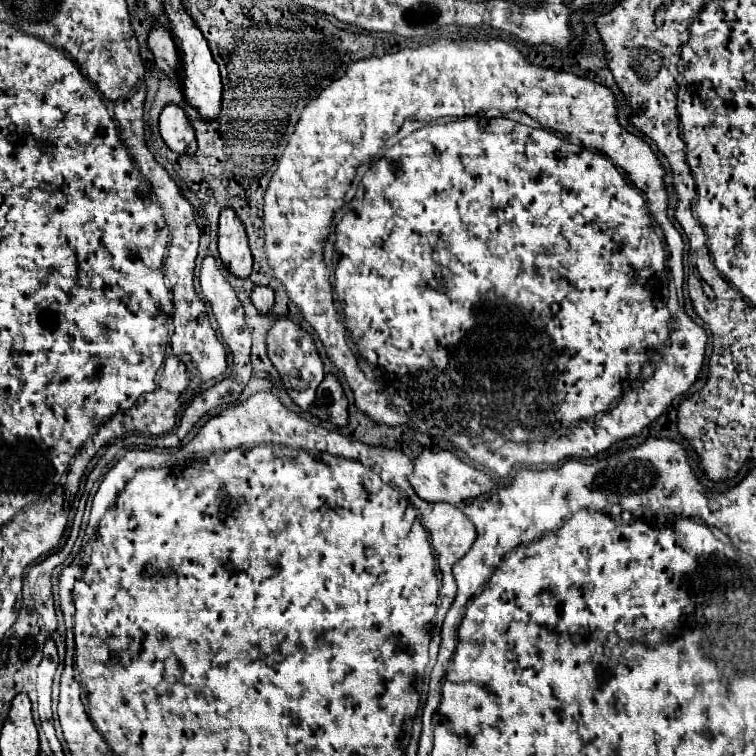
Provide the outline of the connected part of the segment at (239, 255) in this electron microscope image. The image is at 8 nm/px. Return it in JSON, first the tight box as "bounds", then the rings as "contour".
{"bounds":[218,207,252,279],"contour":[[[224,207],[218,227],[218,249],[224,265],[236,275],[246,279],[252,271],[252,253],[244,225],[234,209]]]}

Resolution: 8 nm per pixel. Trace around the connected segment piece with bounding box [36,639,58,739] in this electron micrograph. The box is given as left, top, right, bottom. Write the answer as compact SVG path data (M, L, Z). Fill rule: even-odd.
M52 639L46 641L44 645L44 657L38 665L38 715L40 715L40 725L46 733L48 739L56 737L54 725L52 725L52 709L50 709L50 691L52 691L52 677L58 667L58 651Z

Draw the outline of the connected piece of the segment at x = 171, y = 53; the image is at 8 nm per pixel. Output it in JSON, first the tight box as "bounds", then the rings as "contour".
{"bounds":[148,21,176,75],"contour":[[[154,21],[154,27],[148,33],[148,47],[154,53],[156,65],[162,71],[168,71],[170,75],[174,75],[176,73],[176,45],[172,43],[168,29],[160,27],[158,21]]]}

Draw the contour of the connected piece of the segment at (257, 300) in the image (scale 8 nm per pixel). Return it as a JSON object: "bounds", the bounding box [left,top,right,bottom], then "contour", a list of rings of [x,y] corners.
{"bounds":[252,285,274,313],"contour":[[[256,285],[254,291],[252,291],[252,303],[256,305],[256,309],[260,313],[268,313],[274,305],[274,291],[270,287],[262,287],[262,285]]]}

